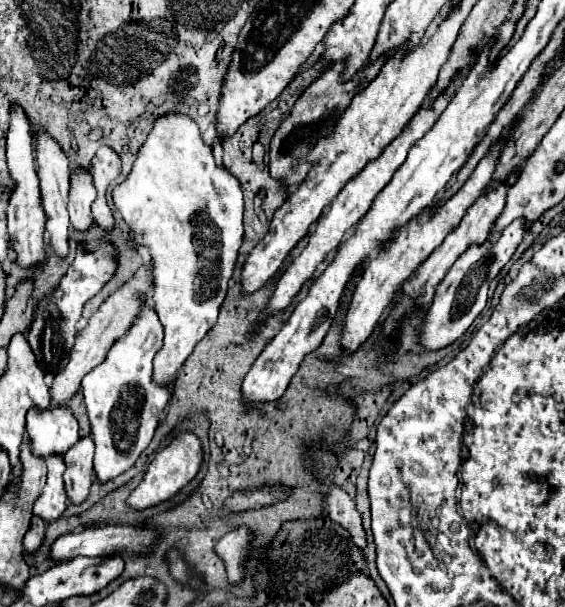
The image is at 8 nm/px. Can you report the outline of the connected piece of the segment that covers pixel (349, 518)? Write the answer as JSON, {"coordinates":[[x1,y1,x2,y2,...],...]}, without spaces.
{"coordinates":[[332,485,332,491,328,495,328,515,334,523,340,523,352,537,354,545,358,545,360,551,366,549,366,533,362,527,362,517,356,509,356,503,352,497,348,497,346,491]]}

